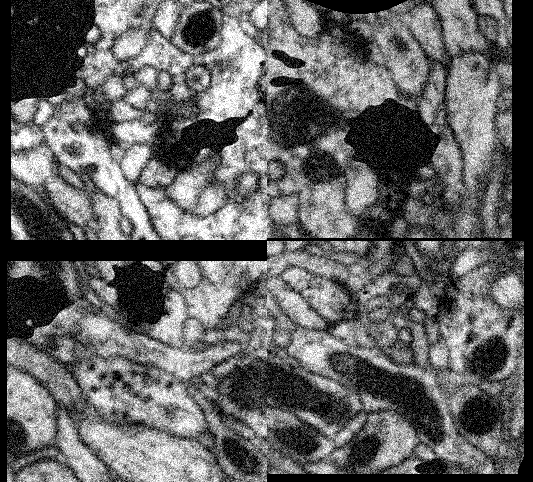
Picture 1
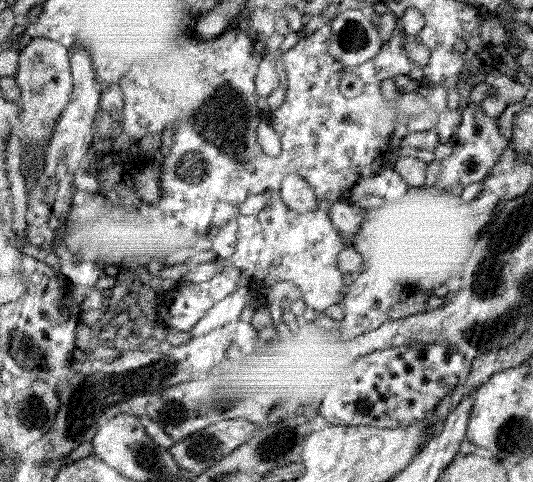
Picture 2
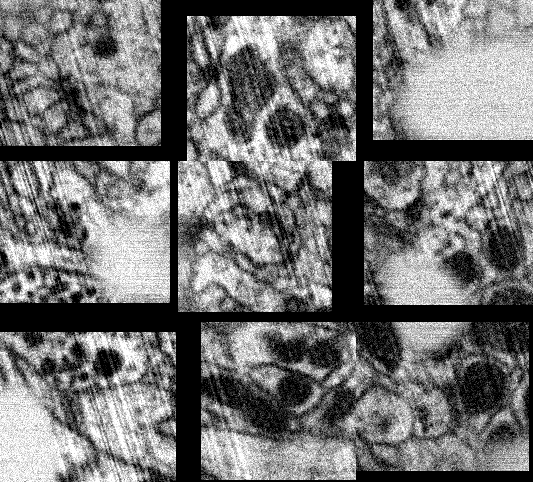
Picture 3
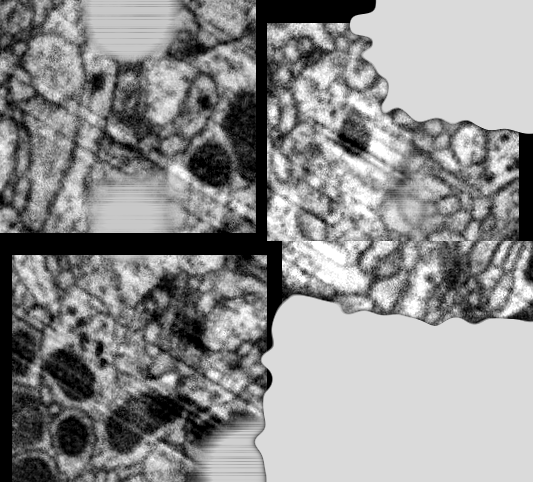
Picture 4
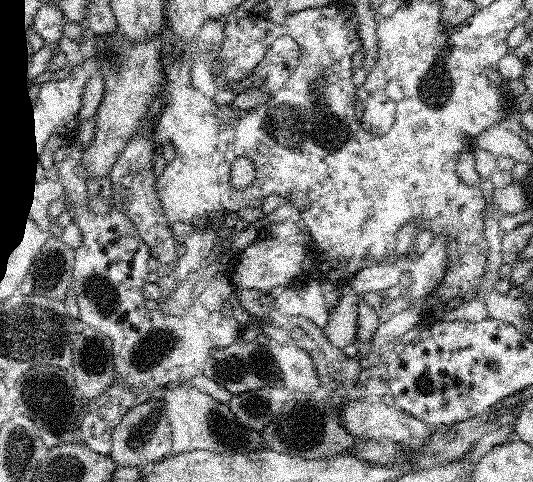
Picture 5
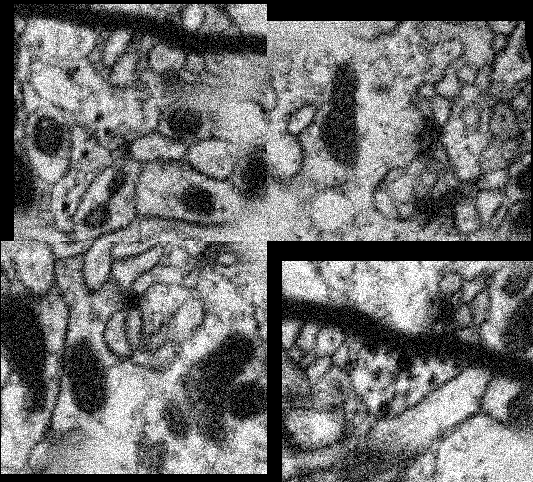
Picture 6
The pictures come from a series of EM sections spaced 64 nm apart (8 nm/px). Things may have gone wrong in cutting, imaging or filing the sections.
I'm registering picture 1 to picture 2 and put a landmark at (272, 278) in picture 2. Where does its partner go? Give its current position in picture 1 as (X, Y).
(259, 296)

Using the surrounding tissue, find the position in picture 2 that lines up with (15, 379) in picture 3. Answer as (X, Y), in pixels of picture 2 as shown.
(457, 421)

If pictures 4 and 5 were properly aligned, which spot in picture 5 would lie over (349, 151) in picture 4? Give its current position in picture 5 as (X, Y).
(427, 102)

